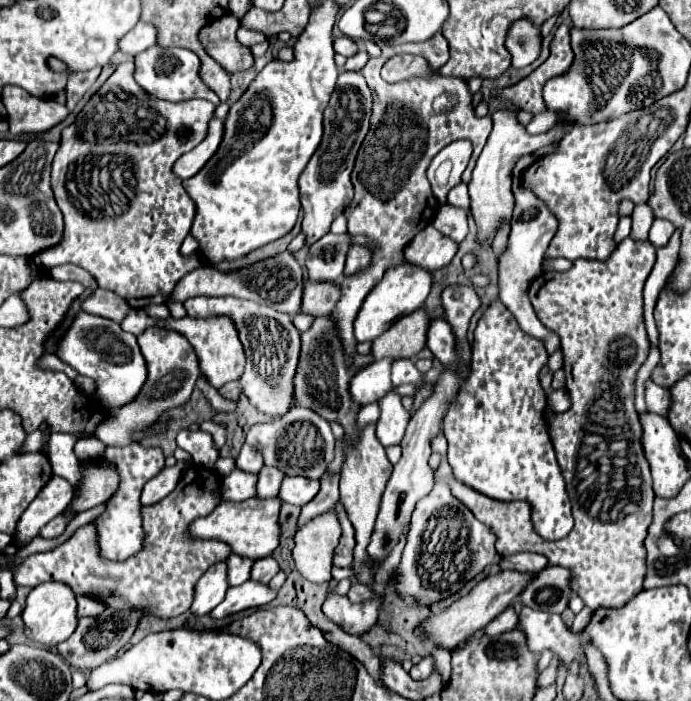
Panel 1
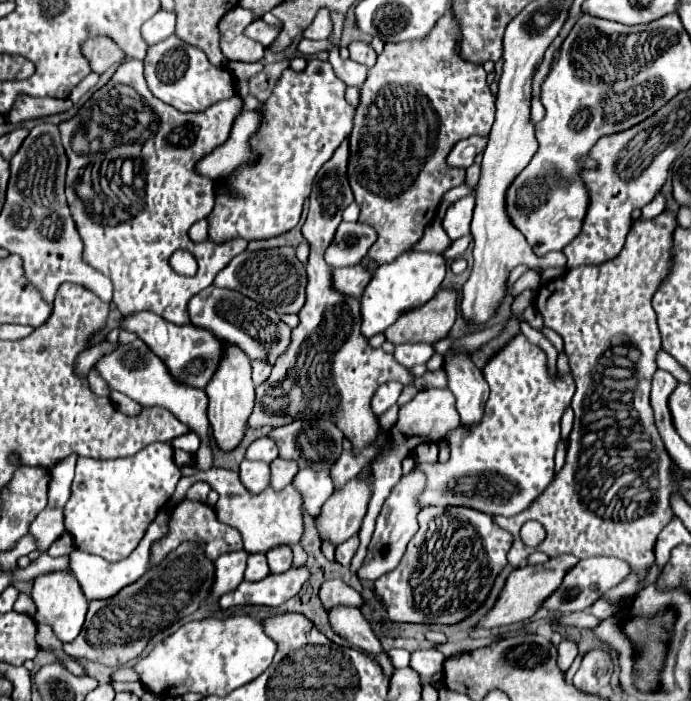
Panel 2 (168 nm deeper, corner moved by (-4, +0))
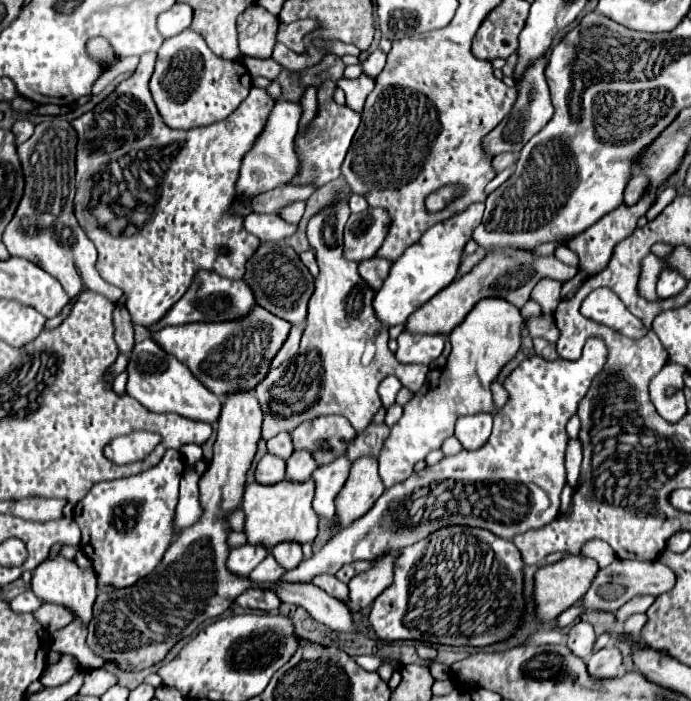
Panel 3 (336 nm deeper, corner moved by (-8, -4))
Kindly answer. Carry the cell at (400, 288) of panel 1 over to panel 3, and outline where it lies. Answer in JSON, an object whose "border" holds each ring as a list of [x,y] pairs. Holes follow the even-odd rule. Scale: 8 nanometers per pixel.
{"border":[[[484,203],[470,205],[464,213],[430,227],[418,243],[414,243],[404,255],[392,263],[392,273],[384,281],[382,289],[374,297],[374,311],[388,327],[406,323],[406,319],[420,309],[438,291],[450,285],[458,273],[464,245],[472,239],[472,231],[480,225]]]}

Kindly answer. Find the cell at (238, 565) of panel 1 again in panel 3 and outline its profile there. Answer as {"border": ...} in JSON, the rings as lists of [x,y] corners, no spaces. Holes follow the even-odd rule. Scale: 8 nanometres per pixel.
{"border":[[[268,555],[268,557],[250,573],[250,577],[252,577],[252,581],[256,581],[256,583],[264,583],[264,581],[278,581],[284,573],[286,573],[286,569],[282,569],[282,567],[276,563],[276,559],[274,559],[272,555]]]}

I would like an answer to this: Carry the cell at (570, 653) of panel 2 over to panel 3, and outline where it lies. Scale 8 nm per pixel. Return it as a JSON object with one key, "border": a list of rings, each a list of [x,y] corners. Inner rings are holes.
{"border":[[[576,623],[570,633],[568,633],[568,647],[572,653],[576,653],[578,657],[586,659],[588,655],[592,655],[594,651],[594,643],[596,643],[596,635],[594,635],[594,629],[590,623]]]}

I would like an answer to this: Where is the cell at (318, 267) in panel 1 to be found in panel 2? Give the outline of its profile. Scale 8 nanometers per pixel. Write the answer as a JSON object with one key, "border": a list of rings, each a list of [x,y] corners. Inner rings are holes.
{"border":[[[342,221],[334,235],[334,241],[328,245],[324,253],[324,261],[332,269],[358,265],[374,241],[376,241],[376,231],[370,225],[360,225],[358,221],[356,223]]]}

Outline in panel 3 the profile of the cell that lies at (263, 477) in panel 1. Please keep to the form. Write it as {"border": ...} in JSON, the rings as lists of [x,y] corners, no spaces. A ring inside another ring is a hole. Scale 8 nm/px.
{"border":[[[294,451],[286,463],[288,463],[286,479],[292,479],[292,481],[308,481],[314,469],[318,467],[310,451]]]}

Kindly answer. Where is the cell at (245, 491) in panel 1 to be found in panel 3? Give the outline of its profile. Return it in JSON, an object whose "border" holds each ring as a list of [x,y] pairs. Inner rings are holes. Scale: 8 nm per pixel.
{"border":[[[264,455],[256,467],[256,481],[258,483],[266,483],[266,485],[274,485],[278,481],[282,481],[286,477],[286,461],[276,457],[276,455]]]}

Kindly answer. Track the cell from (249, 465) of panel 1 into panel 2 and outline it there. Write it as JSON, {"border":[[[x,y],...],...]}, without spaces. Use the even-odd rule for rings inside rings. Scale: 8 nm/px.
{"border":[[[260,437],[256,439],[248,449],[246,449],[246,459],[250,461],[264,461],[264,463],[270,463],[278,457],[278,449],[276,449],[276,443],[268,437]]]}

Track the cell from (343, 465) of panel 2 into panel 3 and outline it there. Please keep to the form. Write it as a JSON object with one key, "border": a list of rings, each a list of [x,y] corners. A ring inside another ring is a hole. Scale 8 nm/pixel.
{"border":[[[370,423],[362,433],[356,433],[356,437],[348,445],[348,457],[354,461],[362,455],[378,455],[384,439],[388,437],[390,429],[384,423]]]}

